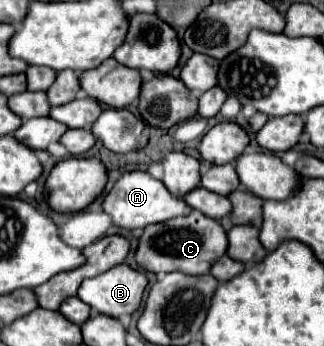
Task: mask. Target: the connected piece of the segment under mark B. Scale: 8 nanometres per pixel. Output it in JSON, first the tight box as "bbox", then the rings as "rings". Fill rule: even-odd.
{"bbox":[77,264,149,318],"rings":[[[119,264],[101,276],[85,280],[77,296],[93,310],[119,318],[123,314],[133,314],[141,306],[147,284],[149,280],[143,272]]]}

